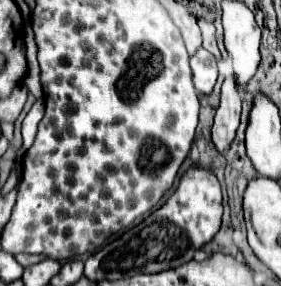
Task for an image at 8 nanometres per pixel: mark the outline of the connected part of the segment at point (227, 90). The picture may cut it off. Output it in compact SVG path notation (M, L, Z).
M226 77L222 85L220 107L216 109L212 125L212 143L218 153L224 153L232 145L236 129L240 125L240 109L242 109L242 99L236 89L236 81L234 77Z

